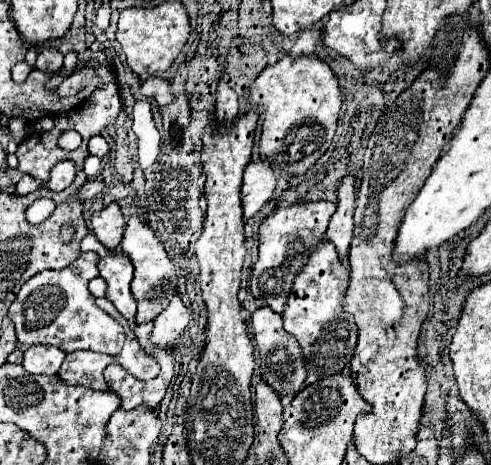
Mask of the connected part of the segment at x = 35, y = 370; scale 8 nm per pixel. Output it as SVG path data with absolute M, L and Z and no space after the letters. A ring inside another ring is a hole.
M30 346L24 352L22 366L30 374L58 374L64 356L66 354L56 346Z

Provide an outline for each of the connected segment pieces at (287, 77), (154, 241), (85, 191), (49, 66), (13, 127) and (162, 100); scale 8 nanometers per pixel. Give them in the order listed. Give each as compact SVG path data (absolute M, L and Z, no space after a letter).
M286 54L272 66L266 66L250 88L250 104L262 112L260 156L282 172L304 174L330 148L336 132L342 94L332 68L316 54Z
M136 214L130 216L120 246L122 246L122 252L134 264L134 278L132 278L130 290L138 304L136 322L138 324L152 322L170 304L170 298L178 292L176 288L178 288L178 280L182 278L182 270L176 268L174 260L168 258L168 252L166 252L164 244L160 242L160 238L156 236L156 232L144 220L140 220L140 216L136 216Z
M88 180L86 184L84 184L84 188L78 192L78 196L82 198L82 200L86 200L86 198L94 198L96 194L100 194L102 192L102 188L104 188L106 184L104 182L98 182L98 180Z
M46 48L38 54L36 68L46 70L46 72L58 72L62 68L62 60L64 60L64 56L58 48Z
M16 118L10 120L8 128L10 128L12 138L14 138L16 144L22 144L22 142L26 140L26 122L22 122L22 118L18 118L18 120L16 120Z
M150 76L148 80L144 80L140 92L142 92L146 98L156 100L158 106L166 106L166 104L172 102L170 84L168 84L168 80L164 80L164 78L160 78L160 76Z

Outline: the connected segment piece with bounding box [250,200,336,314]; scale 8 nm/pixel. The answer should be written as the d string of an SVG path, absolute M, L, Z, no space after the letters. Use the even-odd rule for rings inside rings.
M298 202L286 208L274 210L260 224L260 248L258 262L252 268L250 288L256 300L270 306L274 312L282 314L286 298L292 290L292 282L296 274L302 270L312 246L316 246L328 228L328 222L336 210L334 202Z

